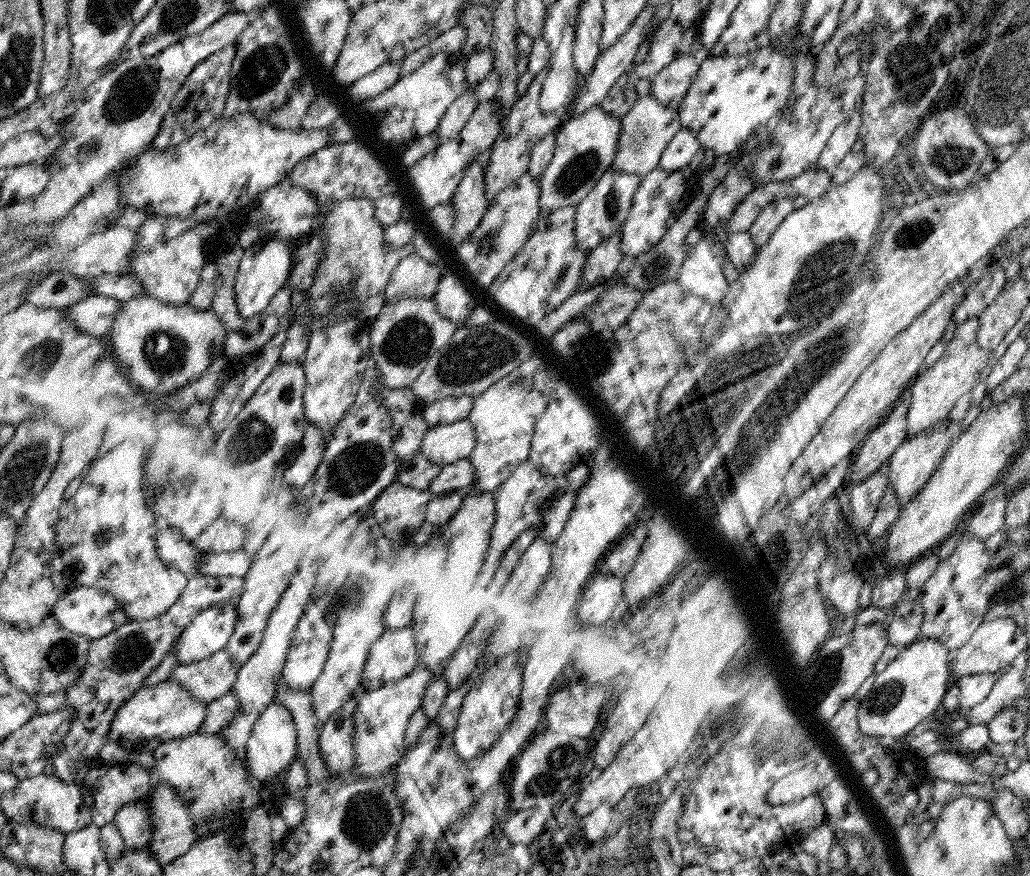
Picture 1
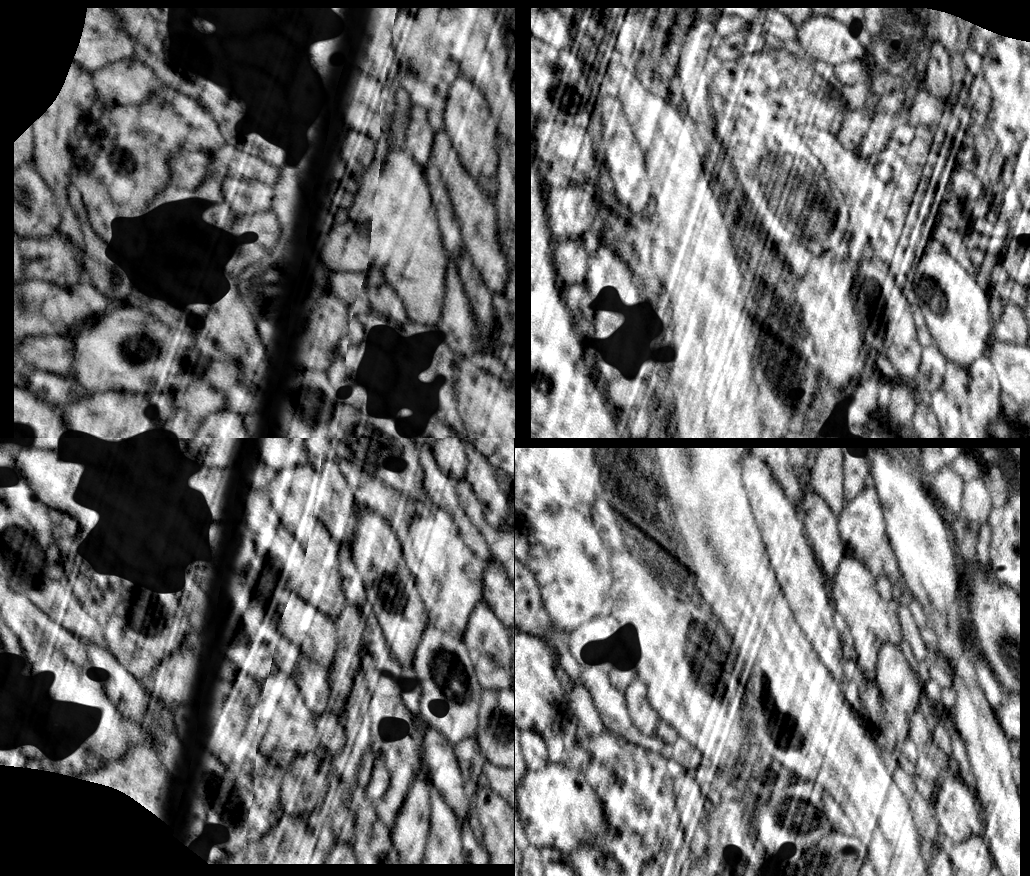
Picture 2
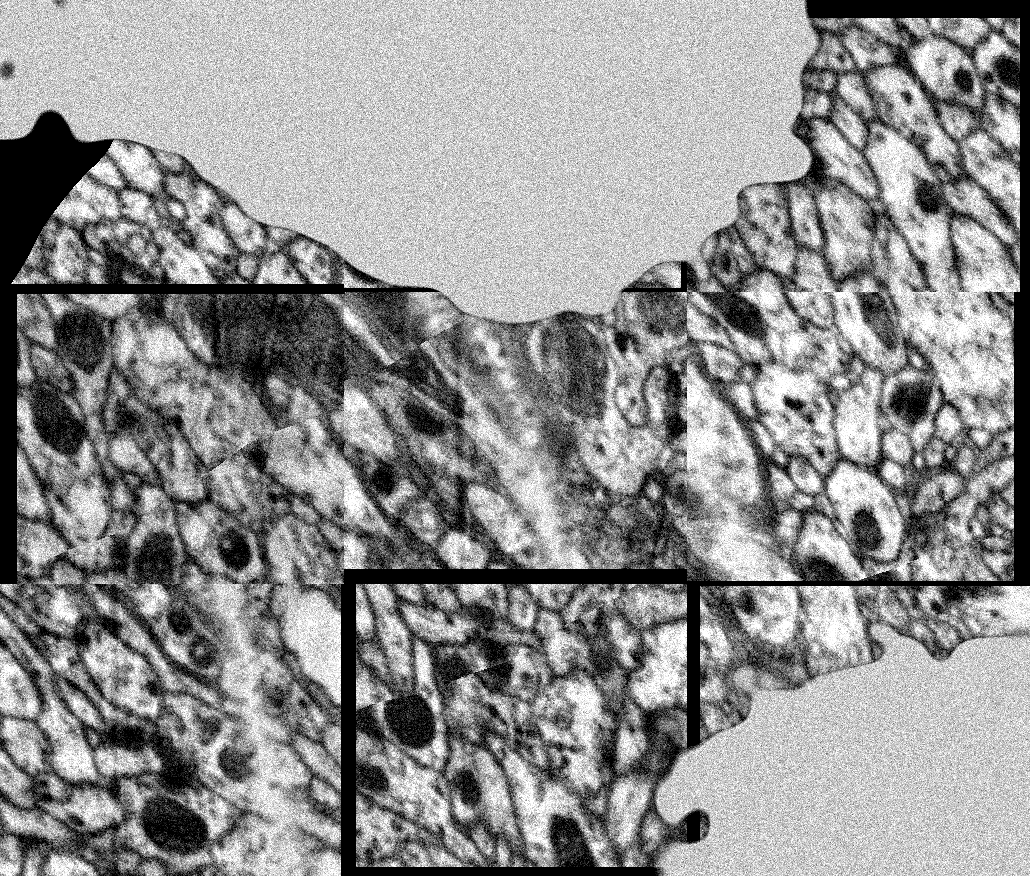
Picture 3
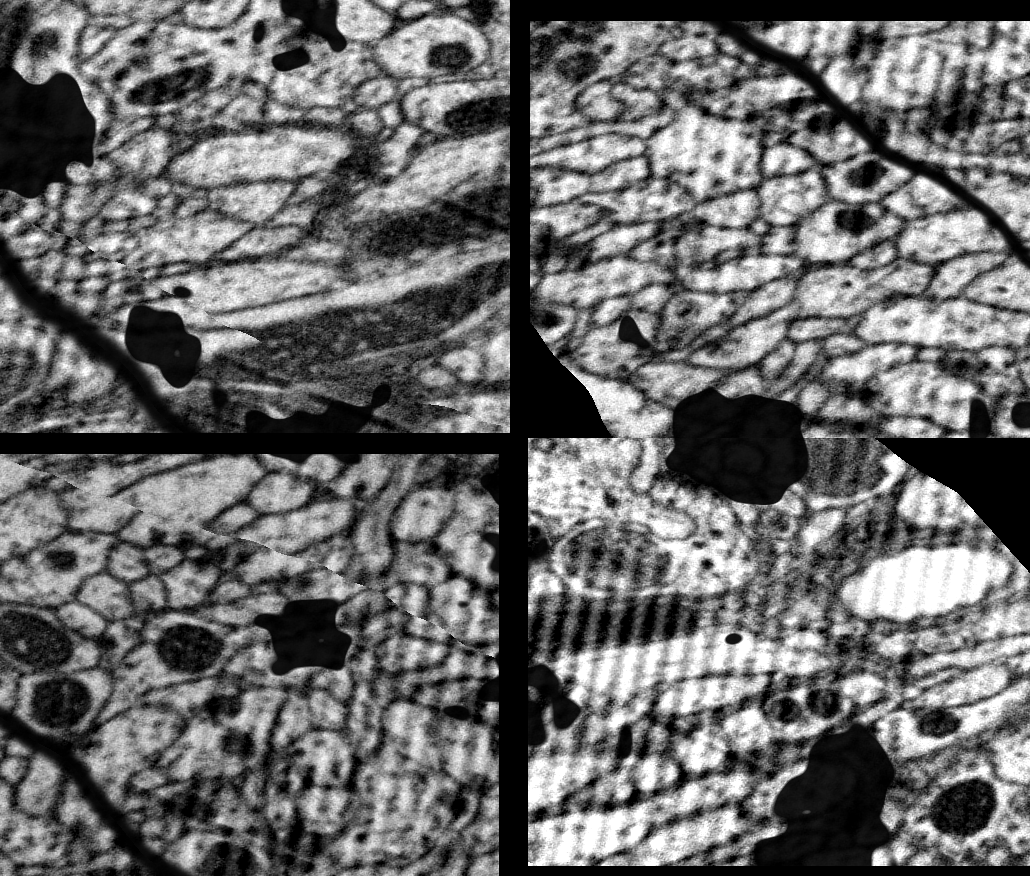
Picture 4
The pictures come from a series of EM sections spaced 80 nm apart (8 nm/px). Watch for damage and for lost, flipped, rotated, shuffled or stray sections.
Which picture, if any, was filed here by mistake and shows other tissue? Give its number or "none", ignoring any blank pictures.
none

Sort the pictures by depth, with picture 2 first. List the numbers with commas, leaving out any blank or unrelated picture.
2, 1, 4, 3

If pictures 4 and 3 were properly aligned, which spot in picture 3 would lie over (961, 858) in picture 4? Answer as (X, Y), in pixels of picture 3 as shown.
(124, 845)

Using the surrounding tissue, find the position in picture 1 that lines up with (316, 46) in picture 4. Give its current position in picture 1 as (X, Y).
(987, 608)

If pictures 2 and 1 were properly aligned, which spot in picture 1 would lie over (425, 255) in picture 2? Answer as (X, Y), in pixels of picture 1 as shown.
(463, 565)

